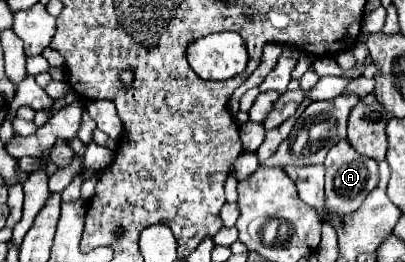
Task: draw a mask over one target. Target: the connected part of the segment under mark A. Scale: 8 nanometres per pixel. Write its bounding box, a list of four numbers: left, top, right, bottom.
[325,140,379,212]

